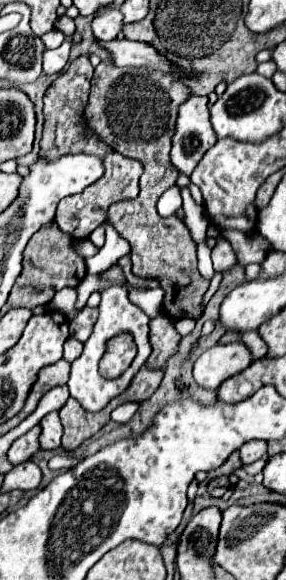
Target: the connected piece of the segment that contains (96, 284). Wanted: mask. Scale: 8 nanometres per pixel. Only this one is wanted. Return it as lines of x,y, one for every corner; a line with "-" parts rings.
86,274
86,278
84,278
84,280
80,282
80,286
78,286
78,304
76,304
76,310
84,308
88,296
90,296
92,292
96,292
96,290
102,290
104,286
106,286
106,282
102,282
98,274
94,274
94,276
92,276
92,274

